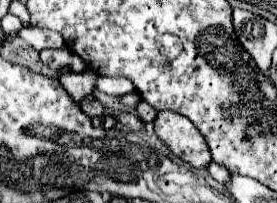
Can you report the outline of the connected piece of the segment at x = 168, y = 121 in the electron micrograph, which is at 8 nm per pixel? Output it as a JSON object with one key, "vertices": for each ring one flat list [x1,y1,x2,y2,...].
{"vertices":[[159,111,153,125,157,137,191,167,201,169,211,163,207,141,187,117,175,111]]}

